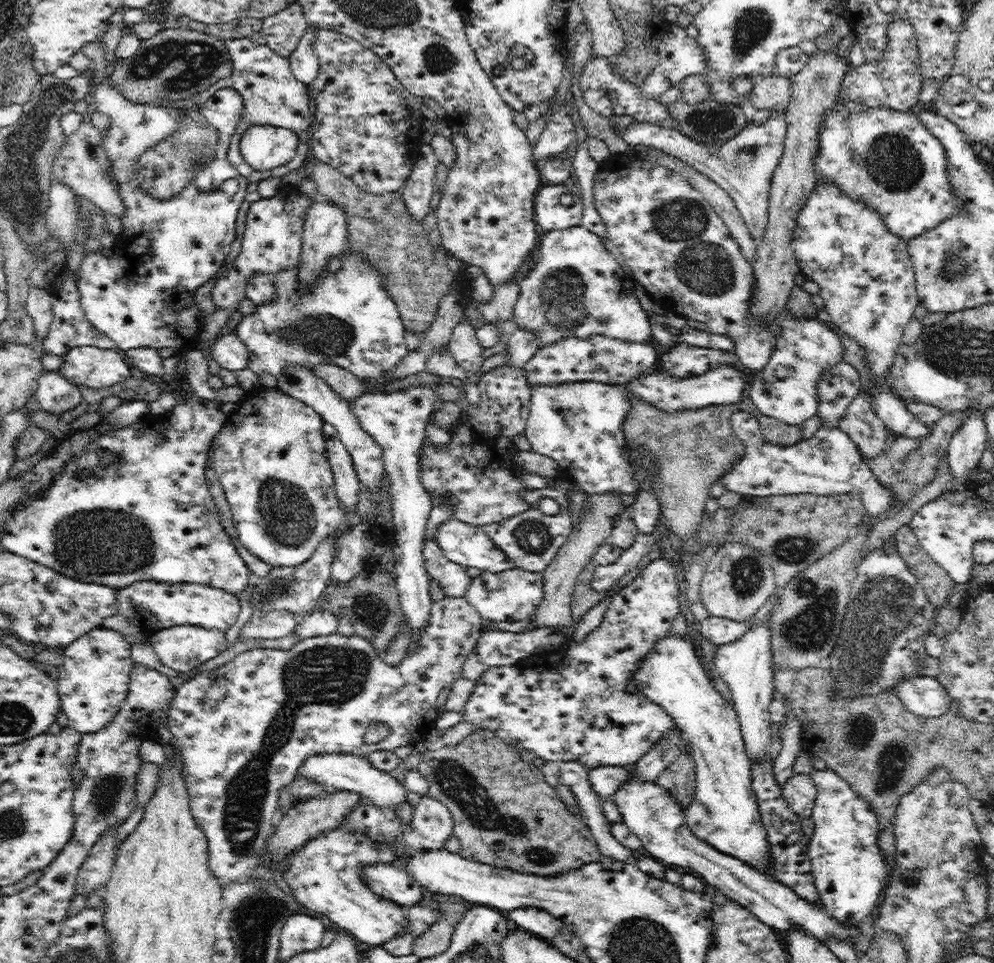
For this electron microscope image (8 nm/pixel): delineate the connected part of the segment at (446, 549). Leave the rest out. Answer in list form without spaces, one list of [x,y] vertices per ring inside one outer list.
[[[456,517],[450,518],[448,522],[438,526],[435,539],[444,556],[456,564],[461,564],[462,567],[474,567],[490,573],[505,572],[515,568],[510,557],[494,544],[481,526],[462,522]]]

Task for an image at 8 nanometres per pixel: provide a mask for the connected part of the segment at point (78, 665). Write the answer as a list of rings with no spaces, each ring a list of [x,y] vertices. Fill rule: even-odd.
[[[102,626],[63,647],[64,663],[59,667],[57,691],[61,710],[68,717],[68,726],[82,735],[91,734],[106,728],[118,714],[128,692],[134,664],[130,648],[130,642],[122,634]]]

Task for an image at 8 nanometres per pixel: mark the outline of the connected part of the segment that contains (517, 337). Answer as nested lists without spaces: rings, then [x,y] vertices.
[[[516,329],[508,337],[505,350],[506,365],[523,370],[541,348],[541,344],[530,331]]]

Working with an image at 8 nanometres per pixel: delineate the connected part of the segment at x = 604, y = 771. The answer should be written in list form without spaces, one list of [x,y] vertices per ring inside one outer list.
[[[602,766],[589,770],[590,787],[602,800],[613,799],[618,788],[628,780],[629,766]]]

